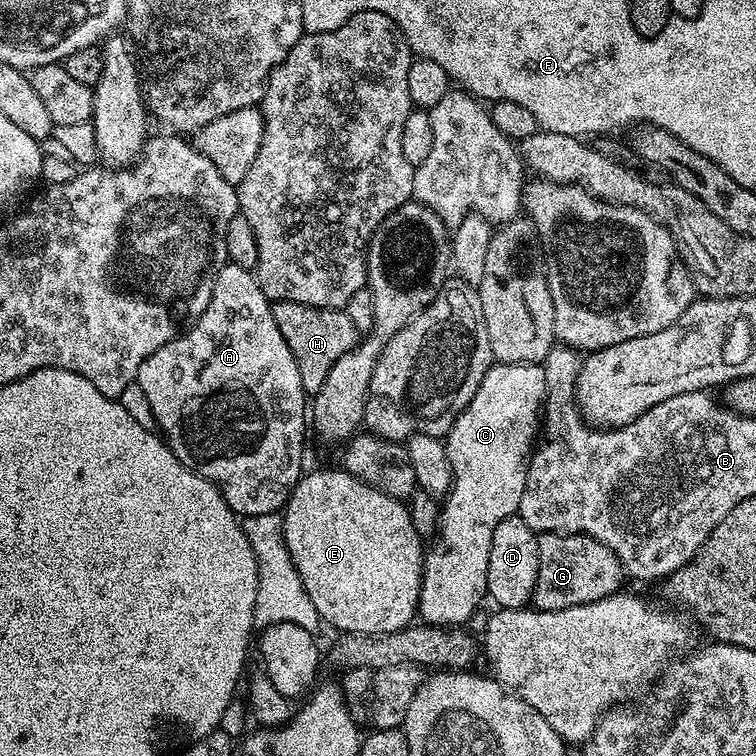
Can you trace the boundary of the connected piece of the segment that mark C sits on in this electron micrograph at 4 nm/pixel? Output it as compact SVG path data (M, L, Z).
M493 363L482 378L474 398L470 398L449 429L444 452L448 456L448 467L452 469L452 482L438 512L438 527L431 541L432 549L429 547L424 553L418 605L418 616L423 623L433 626L464 626L475 614L476 607L486 600L490 538L494 538L494 526L498 526L502 518L519 513L522 490L526 490L528 461L542 424L545 390L546 374L540 364Z

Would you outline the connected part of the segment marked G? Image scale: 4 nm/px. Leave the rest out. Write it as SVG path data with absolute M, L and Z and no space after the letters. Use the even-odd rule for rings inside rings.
M541 532L538 542L538 582L534 582L532 599L533 609L553 612L570 606L582 606L598 602L621 591L620 579L626 573L620 567L620 559L602 542L592 536L579 534L561 534L558 532Z

